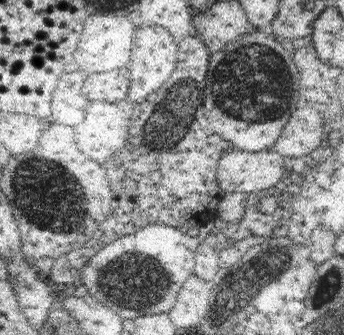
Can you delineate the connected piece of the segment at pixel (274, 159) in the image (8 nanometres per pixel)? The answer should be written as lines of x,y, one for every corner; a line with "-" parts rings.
236,147
225,150
220,155
220,164
217,166
219,176
216,178
216,185
219,184
222,191
220,196
253,196
260,193
261,190
272,188
272,185
278,183
278,179
282,177
282,165
284,165
283,155
278,155
274,149
260,151
260,153
246,153

